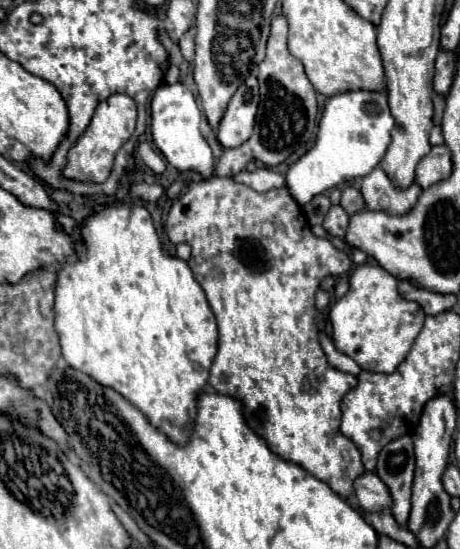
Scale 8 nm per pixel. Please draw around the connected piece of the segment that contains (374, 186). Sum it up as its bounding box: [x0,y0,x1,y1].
[361,168,423,216]

